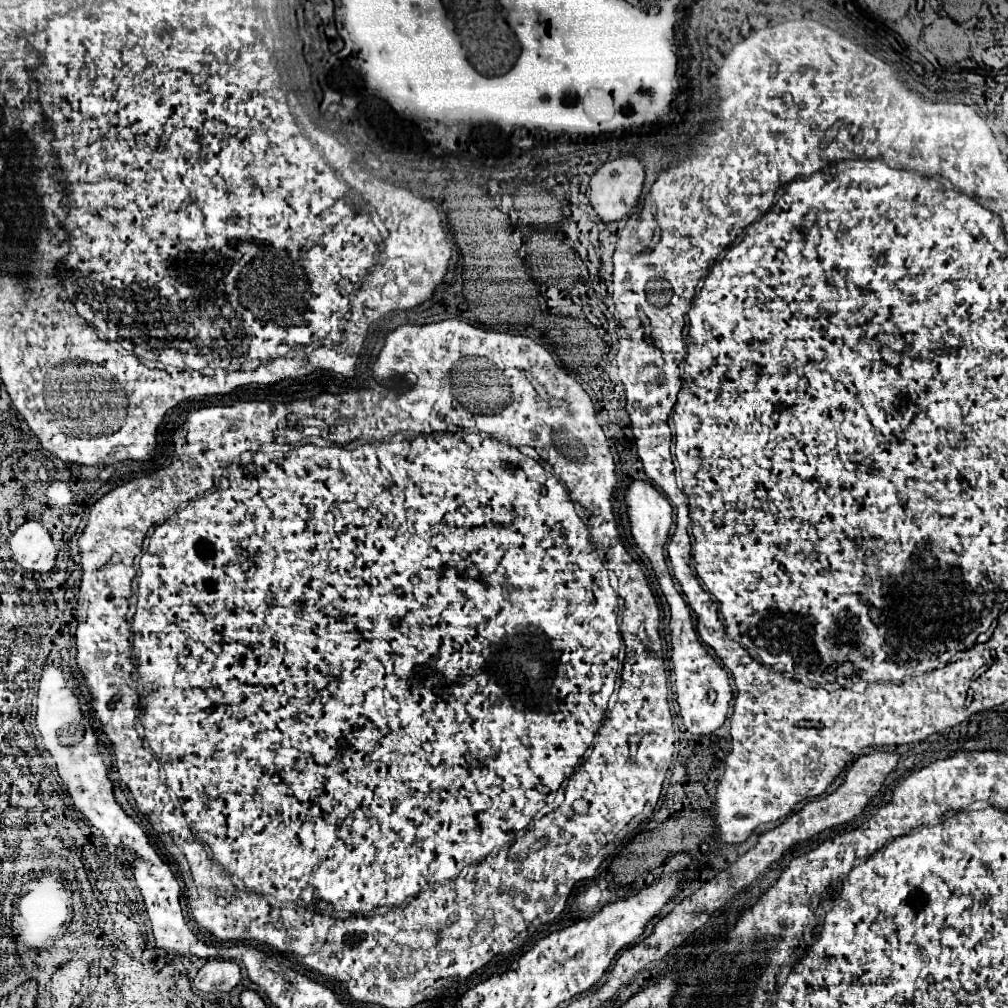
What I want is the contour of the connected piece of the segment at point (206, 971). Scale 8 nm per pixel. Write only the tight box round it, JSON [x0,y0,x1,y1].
[195,961,241,993]

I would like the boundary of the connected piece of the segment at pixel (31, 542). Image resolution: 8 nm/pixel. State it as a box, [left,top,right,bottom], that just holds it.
[5,521,57,573]

